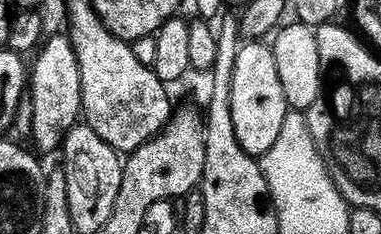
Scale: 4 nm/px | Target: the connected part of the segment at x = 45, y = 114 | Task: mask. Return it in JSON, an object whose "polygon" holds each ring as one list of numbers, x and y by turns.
{"polygon":[[63,35,49,40,38,49,39,57,36,58,35,65,32,68,30,65,29,68,29,99,32,102,32,124,29,136,30,139,35,139,35,144,41,151,58,153,62,149,63,139,66,138,68,132,80,123,83,99,80,94,79,67,70,39]]}

